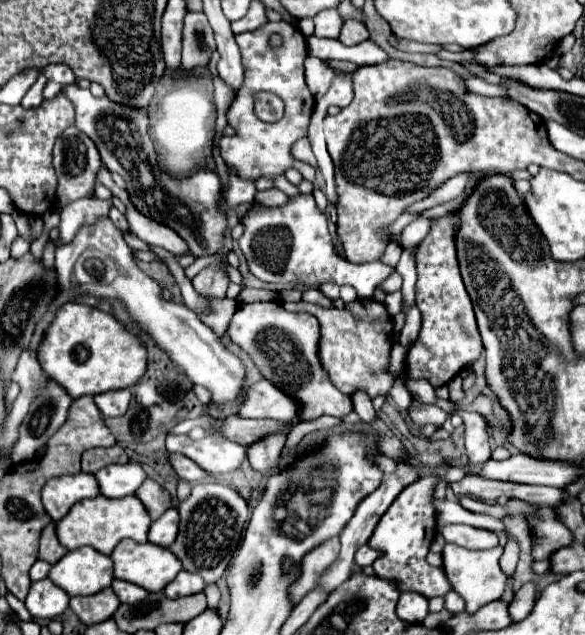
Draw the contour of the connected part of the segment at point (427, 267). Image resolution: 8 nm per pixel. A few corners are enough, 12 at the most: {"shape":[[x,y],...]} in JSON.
{"shape":[[435,217],[419,243],[423,325],[407,373],[435,389],[483,351],[453,245]]}

